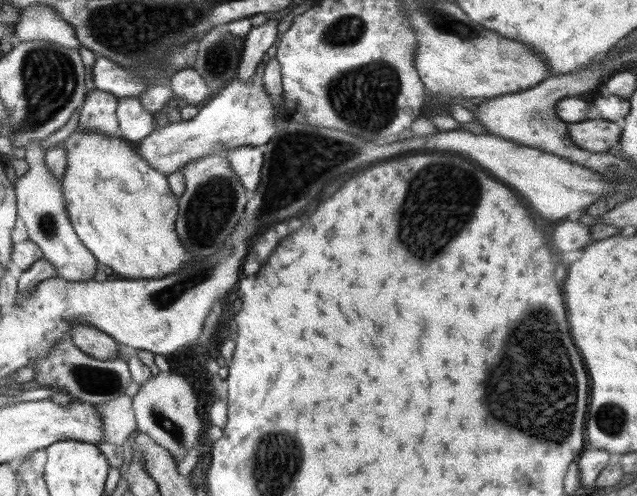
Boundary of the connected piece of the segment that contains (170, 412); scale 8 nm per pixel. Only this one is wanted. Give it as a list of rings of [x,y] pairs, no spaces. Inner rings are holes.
[[[164,372],[151,376],[144,384],[140,384],[138,393],[132,397],[132,410],[138,432],[148,434],[156,444],[164,447],[177,463],[182,462],[188,451],[198,445],[202,435],[198,399],[192,384],[180,374]]]

